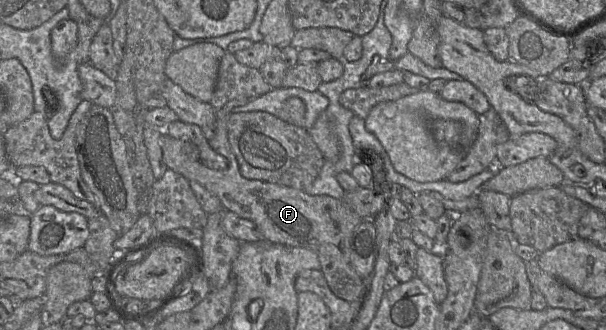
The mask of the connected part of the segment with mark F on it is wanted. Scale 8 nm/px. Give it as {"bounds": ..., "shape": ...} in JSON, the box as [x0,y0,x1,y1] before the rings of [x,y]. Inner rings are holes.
{"bounds":[161,105,364,304],"shape":[[[226,105],[216,111],[216,133],[208,140],[211,148],[227,159],[226,169],[215,170],[205,166],[199,160],[199,151],[193,143],[167,134],[161,136],[164,163],[188,181],[201,184],[221,201],[225,210],[253,221],[263,240],[314,251],[333,294],[351,304],[357,303],[363,292],[364,279],[350,265],[350,238],[363,219],[342,199],[328,195],[310,195],[296,188],[244,178],[228,140],[227,119],[231,113],[232,108],[227,108]]]}

